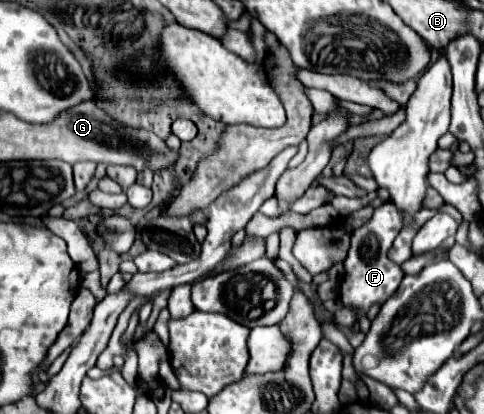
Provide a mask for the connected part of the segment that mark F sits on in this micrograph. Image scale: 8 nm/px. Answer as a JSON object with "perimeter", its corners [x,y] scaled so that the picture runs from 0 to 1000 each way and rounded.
{"perimeter":[[[798,488],[785,502],[777,502],[769,527],[756,541],[748,541],[740,556],[731,556],[727,594],[723,594],[719,623],[711,633],[715,662],[702,676],[702,720],[723,744],[748,739],[760,749],[773,729],[785,729],[785,725],[798,729],[826,691],[835,657],[822,638],[806,633],[798,618],[798,609],[806,604],[806,594],[826,556],[831,556],[831,517],[822,517],[822,502],[810,488]]]}

